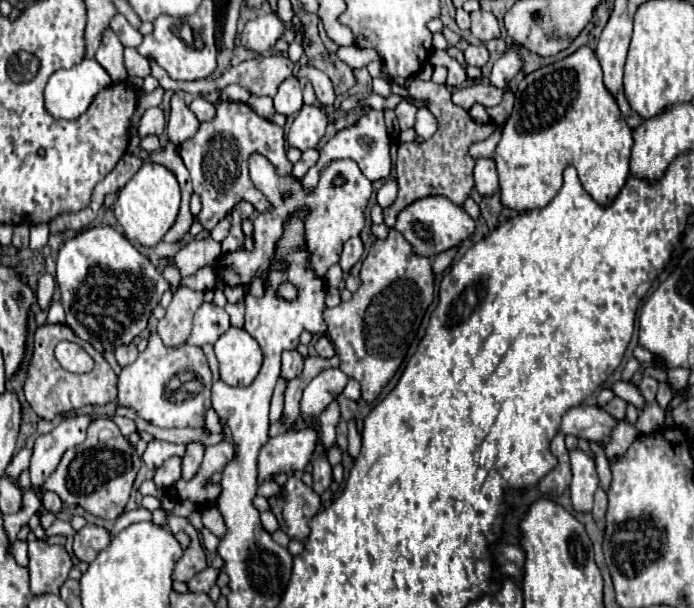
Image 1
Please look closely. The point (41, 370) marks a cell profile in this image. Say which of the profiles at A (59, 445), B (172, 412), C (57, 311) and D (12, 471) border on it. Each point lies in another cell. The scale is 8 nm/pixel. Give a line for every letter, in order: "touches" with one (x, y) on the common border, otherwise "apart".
A: touches (73, 413)
B: touches (117, 389)
C: touches (56, 323)
D: apart

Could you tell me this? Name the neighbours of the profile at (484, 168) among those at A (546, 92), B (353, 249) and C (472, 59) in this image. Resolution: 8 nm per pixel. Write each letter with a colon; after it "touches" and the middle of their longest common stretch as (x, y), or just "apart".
A: touches (497, 173)
B: apart
C: apart

